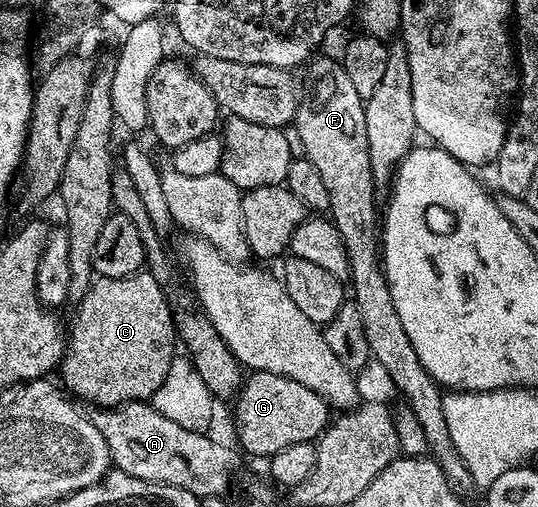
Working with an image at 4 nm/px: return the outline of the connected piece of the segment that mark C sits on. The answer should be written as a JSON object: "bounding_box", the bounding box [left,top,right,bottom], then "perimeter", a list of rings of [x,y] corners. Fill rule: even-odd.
{"bounding_box":[61,271,177,407],"perimeter":[[[140,271],[134,273],[132,277],[122,277],[121,279],[96,276],[92,280],[91,286],[87,289],[87,294],[77,303],[76,309],[79,310],[75,313],[75,322],[69,325],[69,336],[65,341],[65,352],[61,362],[61,374],[63,373],[62,388],[68,394],[76,393],[77,396],[84,397],[87,401],[92,401],[95,407],[114,407],[123,405],[127,401],[147,401],[154,398],[157,387],[161,387],[161,383],[165,383],[165,375],[169,375],[171,360],[177,356],[177,334],[175,332],[173,309],[167,306],[167,297],[163,293],[166,293],[164,286],[159,285],[157,279],[153,279],[153,275],[146,271]]]}

